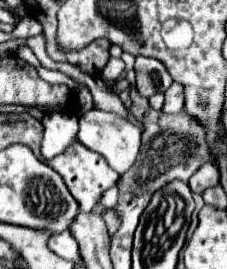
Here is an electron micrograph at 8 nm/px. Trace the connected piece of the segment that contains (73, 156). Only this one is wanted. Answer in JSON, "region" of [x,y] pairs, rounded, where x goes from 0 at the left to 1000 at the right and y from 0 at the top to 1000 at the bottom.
{"region":[[[357,535],[304,543],[286,565],[251,572],[225,595],[189,595],[189,602],[207,602],[242,639],[269,647],[304,714],[348,751],[357,788],[401,788],[419,773],[419,758],[445,743],[454,714],[480,706],[489,691],[507,691],[524,669],[524,647],[507,647],[507,632],[489,632],[489,617],[471,617],[471,602],[436,572],[419,572],[410,558],[392,558],[383,543],[357,543]]]}

